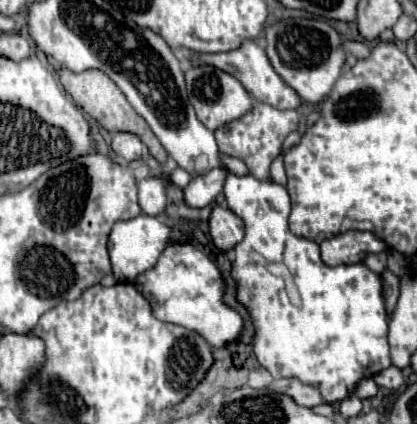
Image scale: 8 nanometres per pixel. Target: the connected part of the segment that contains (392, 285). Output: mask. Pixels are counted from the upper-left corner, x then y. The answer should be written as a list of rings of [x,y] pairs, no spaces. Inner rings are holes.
[[[382,271],[382,285],[384,285],[384,297],[386,297],[386,311],[388,311],[388,315],[392,313],[392,309],[394,309],[394,305],[396,305],[396,301],[398,301],[398,283],[400,283],[400,279],[392,273],[392,271]]]

